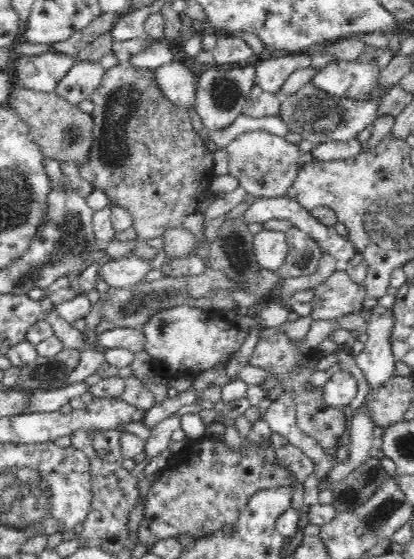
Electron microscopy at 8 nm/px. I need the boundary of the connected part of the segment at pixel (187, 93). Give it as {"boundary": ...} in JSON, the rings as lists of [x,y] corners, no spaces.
{"boundary":[[[172,62],[153,70],[152,81],[167,101],[182,109],[193,109],[196,98],[194,73],[185,62]]]}

